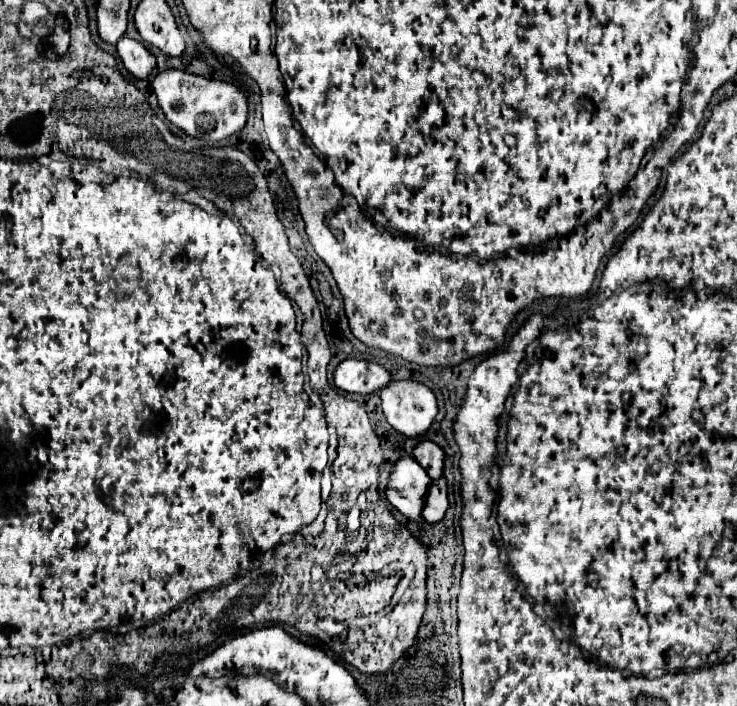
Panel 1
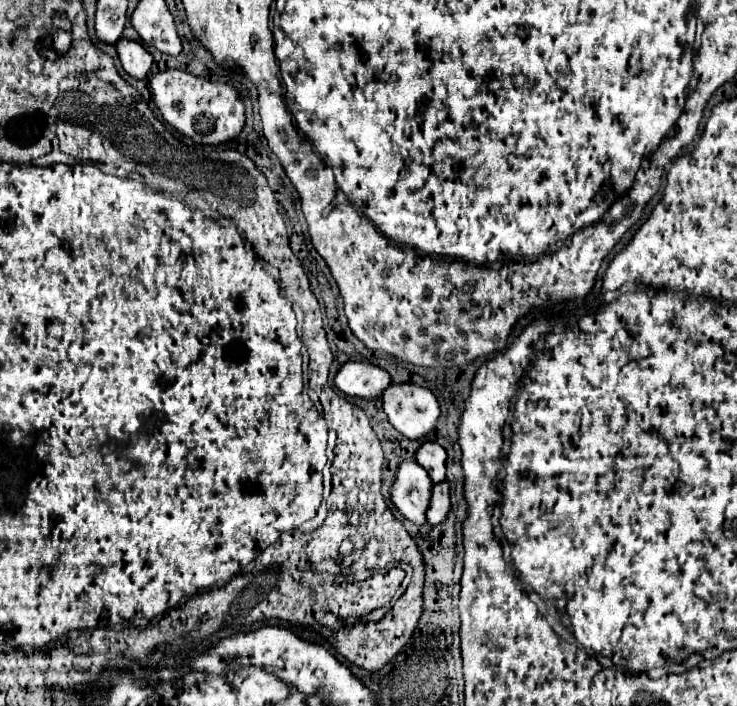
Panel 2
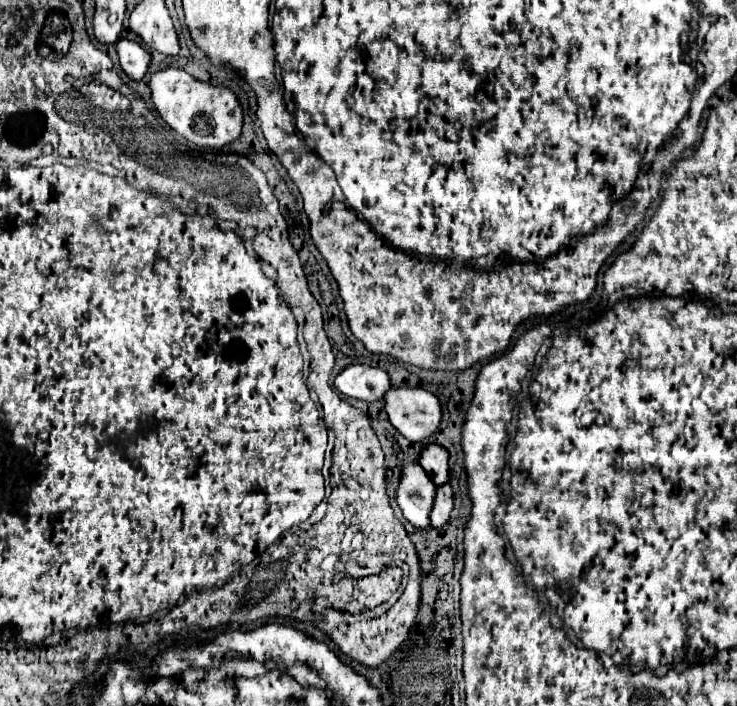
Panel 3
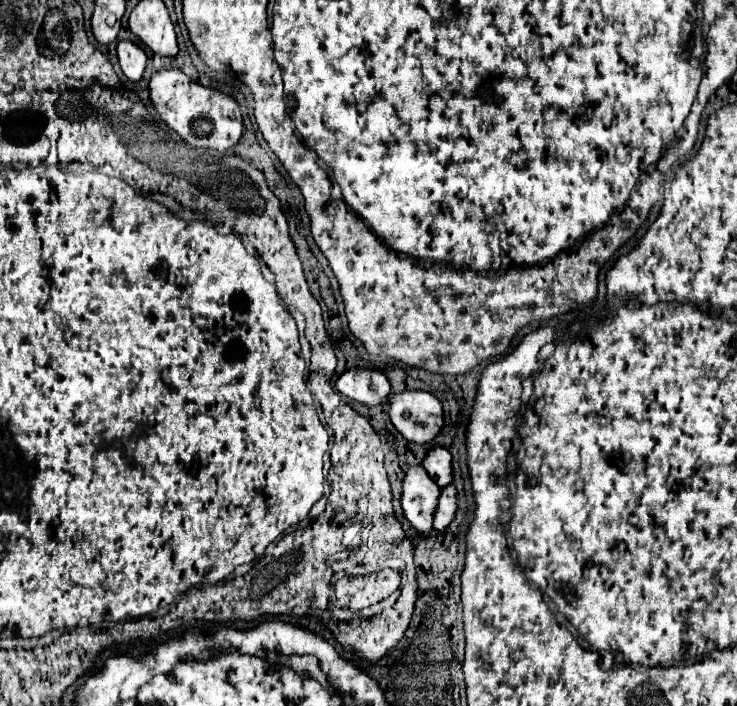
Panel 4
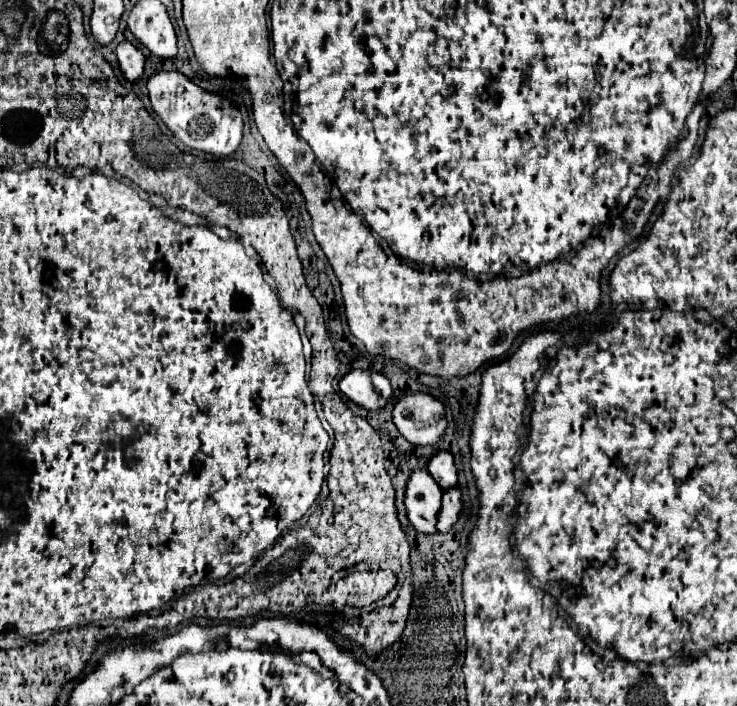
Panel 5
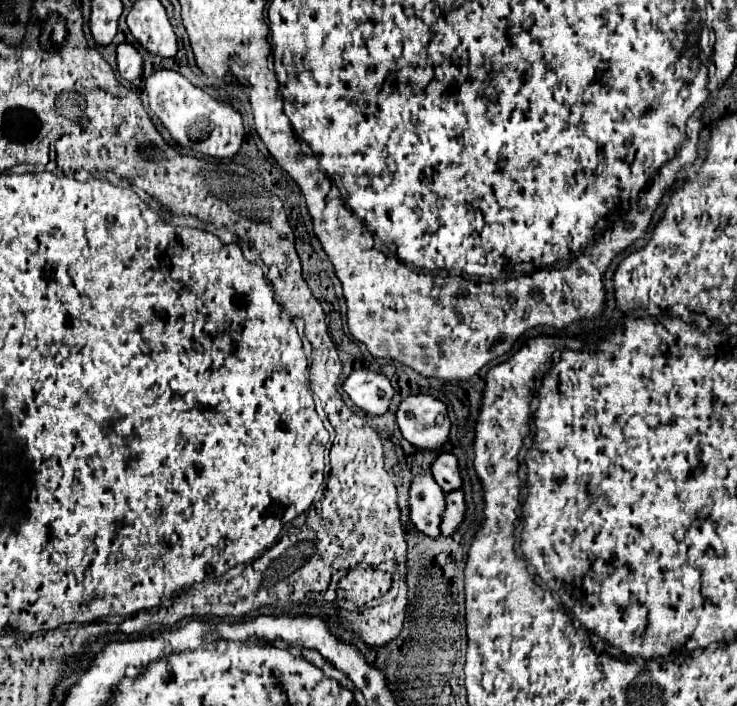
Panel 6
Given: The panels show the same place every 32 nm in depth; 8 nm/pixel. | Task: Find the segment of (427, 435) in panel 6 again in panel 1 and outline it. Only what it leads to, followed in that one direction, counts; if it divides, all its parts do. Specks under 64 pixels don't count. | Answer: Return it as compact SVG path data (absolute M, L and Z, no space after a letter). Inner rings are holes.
M414 380L388 382L380 388L380 400L388 424L408 438L424 434L438 414L434 392Z

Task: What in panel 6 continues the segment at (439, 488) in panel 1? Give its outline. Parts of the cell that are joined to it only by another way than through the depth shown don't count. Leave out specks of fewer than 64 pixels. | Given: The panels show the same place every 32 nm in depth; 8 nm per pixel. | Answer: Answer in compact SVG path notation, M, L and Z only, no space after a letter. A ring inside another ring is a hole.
M454 490L454 492L446 494L446 510L444 510L442 522L440 522L440 530L444 536L450 536L458 528L458 524L464 518L464 510L466 510L466 504L464 504L462 490Z

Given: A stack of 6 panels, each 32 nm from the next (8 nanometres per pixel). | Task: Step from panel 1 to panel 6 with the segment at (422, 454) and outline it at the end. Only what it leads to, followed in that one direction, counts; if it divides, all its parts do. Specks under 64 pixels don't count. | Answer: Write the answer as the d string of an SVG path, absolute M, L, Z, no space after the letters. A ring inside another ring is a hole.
M440 452L438 458L430 466L430 472L444 492L452 492L462 486L458 462L456 462L454 454L450 454L450 452Z

